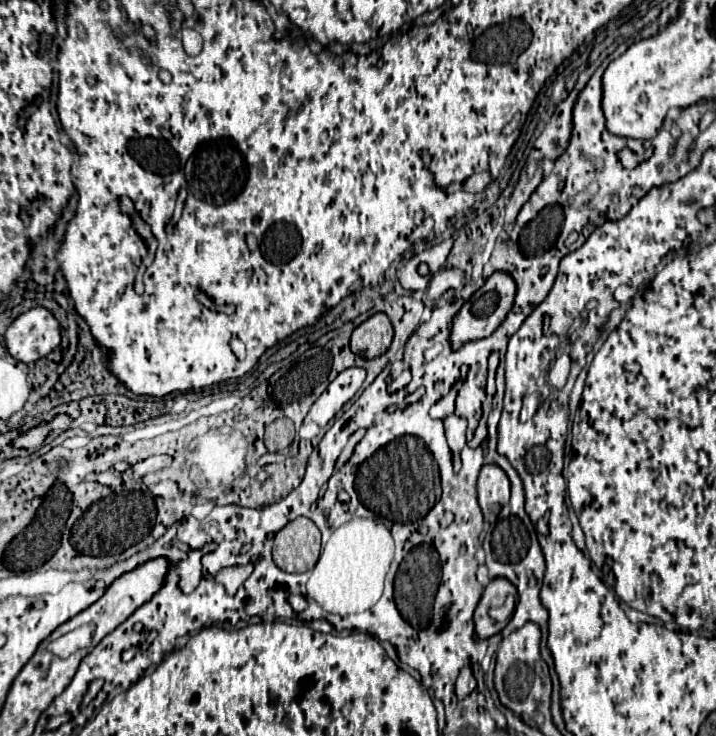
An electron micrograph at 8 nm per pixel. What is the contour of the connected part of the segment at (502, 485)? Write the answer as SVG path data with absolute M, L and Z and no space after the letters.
M483 465L477 479L479 505L483 509L485 521L493 523L499 511L509 503L509 479L499 465Z

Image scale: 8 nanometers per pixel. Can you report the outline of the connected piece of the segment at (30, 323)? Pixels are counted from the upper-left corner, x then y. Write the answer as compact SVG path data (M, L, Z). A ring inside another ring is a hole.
M43 307L19 315L5 333L5 345L13 359L35 363L61 345L59 321Z

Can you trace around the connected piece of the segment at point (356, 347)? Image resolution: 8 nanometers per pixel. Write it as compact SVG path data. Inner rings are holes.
M383 313L371 315L351 333L351 351L357 355L365 355L367 359L379 357L385 353L393 339L393 327Z

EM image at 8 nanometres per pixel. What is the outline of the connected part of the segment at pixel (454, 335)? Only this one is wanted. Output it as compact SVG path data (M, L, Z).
M493 273L481 289L477 289L459 309L459 313L453 317L451 323L451 331L449 331L449 343L451 349L457 351L461 345L465 345L467 341L475 341L475 339L483 339L489 337L505 319L505 315L509 313L511 305L513 305L513 297L515 297L515 283L507 273Z

